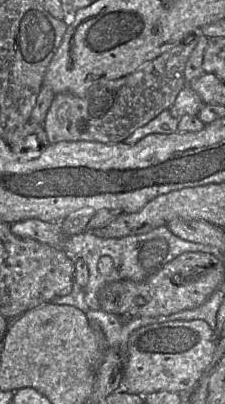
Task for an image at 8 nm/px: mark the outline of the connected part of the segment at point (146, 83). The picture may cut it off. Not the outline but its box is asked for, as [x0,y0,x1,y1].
[43,35,198,144]

